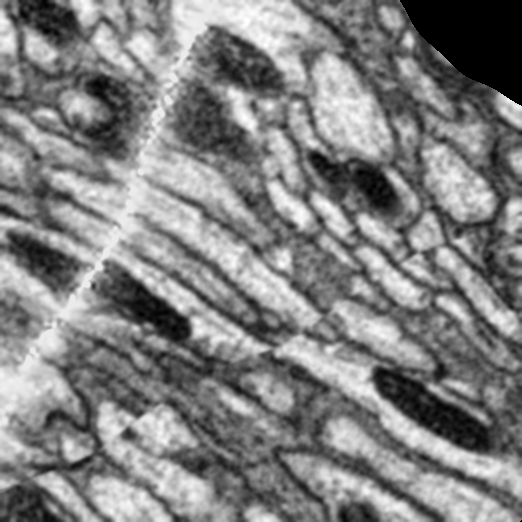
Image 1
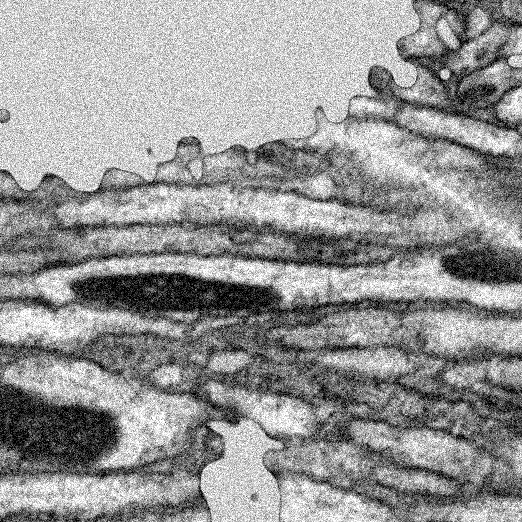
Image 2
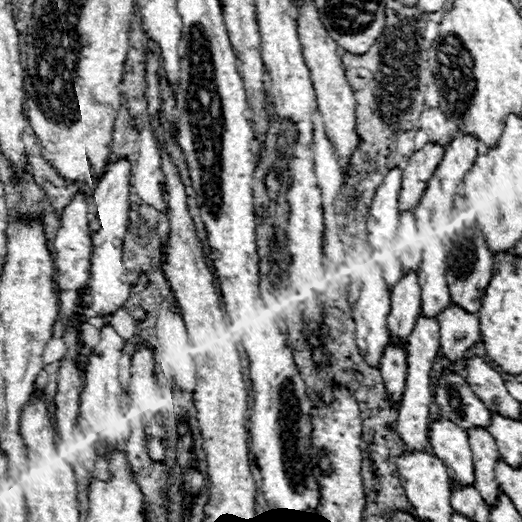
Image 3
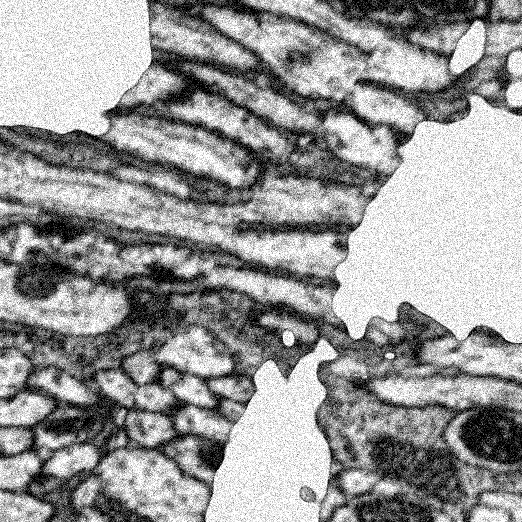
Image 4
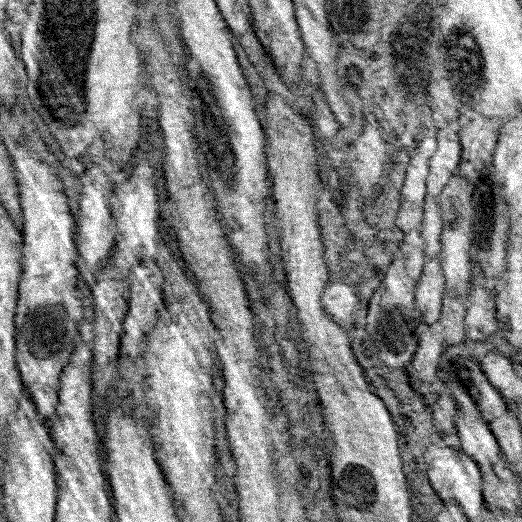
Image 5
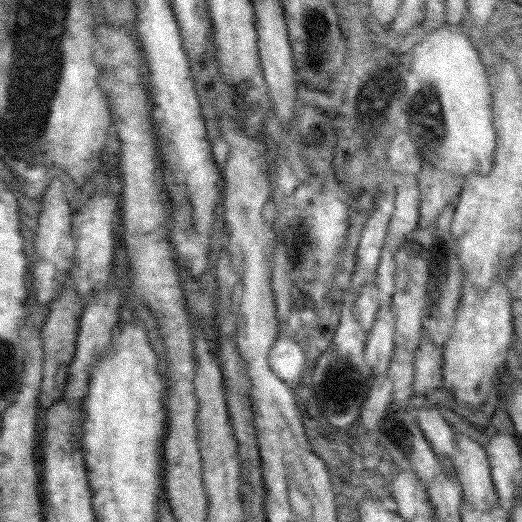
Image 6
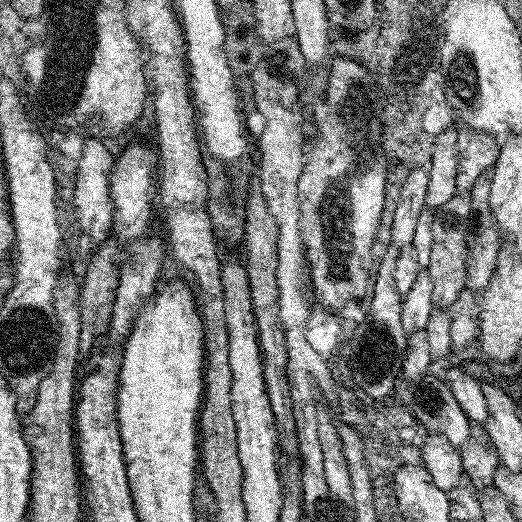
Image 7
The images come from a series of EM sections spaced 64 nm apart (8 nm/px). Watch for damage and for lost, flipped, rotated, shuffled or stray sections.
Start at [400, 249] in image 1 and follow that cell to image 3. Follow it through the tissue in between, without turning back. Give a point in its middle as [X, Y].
[435, 294]

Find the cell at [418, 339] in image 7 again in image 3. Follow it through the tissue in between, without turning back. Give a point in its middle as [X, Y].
[394, 363]

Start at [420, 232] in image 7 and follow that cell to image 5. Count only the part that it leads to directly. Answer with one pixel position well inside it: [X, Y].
[431, 226]

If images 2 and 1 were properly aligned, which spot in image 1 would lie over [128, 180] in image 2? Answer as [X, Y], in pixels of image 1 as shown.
[111, 172]

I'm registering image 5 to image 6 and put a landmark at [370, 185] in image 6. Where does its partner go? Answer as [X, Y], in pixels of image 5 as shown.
[411, 123]

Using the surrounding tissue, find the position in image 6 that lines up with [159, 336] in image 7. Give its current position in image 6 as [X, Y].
[123, 365]

